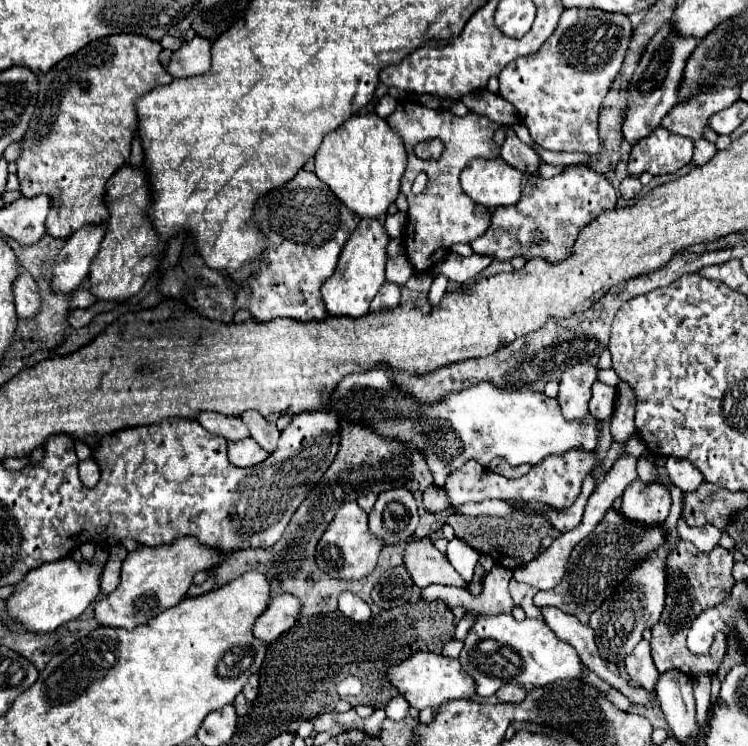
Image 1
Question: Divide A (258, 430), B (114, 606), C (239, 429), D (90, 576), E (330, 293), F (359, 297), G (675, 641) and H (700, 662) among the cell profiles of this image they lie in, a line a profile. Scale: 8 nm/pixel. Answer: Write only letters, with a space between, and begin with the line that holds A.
A
B
C
D
E F
G H

